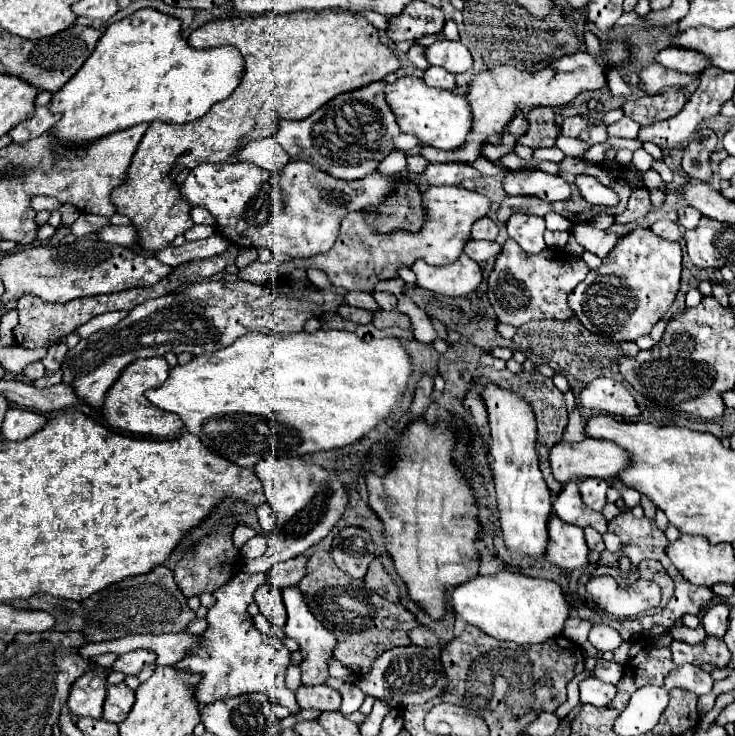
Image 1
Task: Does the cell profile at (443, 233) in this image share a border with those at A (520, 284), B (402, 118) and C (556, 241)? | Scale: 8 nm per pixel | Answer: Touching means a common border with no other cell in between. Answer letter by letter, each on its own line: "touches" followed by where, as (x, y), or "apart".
A: apart
B: apart
C: apart

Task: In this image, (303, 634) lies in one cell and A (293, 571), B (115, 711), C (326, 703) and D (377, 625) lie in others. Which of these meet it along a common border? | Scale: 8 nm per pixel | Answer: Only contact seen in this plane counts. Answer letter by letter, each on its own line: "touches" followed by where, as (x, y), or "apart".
A: touches (289, 586)
B: apart
C: touches (313, 685)
D: touches (319, 619)

